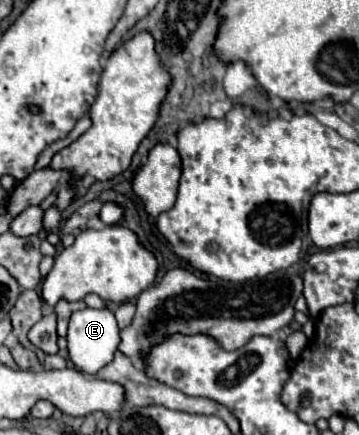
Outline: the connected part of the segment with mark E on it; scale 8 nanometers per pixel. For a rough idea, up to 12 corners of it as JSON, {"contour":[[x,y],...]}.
{"contour":[[84,308],[70,316],[70,360],[94,376],[120,344],[114,314]]}

